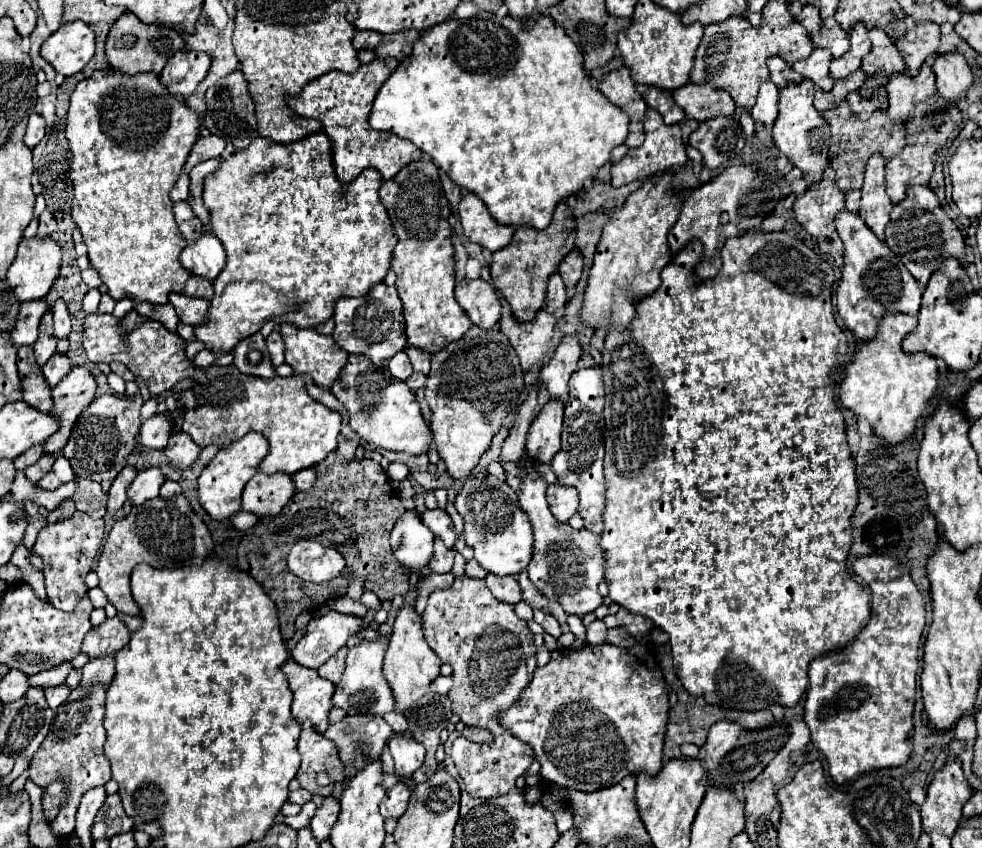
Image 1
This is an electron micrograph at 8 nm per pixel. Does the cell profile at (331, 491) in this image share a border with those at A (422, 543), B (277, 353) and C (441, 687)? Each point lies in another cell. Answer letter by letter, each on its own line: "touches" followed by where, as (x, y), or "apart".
A: touches (391, 546)
B: apart
C: apart

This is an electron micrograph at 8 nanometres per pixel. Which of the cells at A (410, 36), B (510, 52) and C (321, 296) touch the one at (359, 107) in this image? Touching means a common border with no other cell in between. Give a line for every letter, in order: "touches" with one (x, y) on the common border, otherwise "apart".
A: touches (388, 57)
B: touches (390, 131)
C: touches (333, 164)

